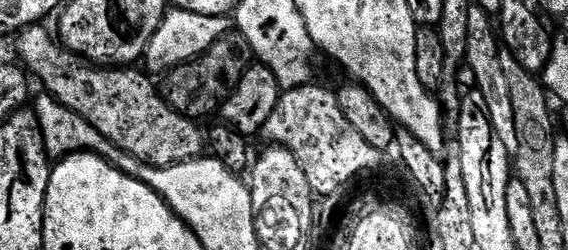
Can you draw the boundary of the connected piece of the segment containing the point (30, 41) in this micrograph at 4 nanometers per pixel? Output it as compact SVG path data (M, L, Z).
M34 25L16 36L24 70L63 106L95 125L111 145L152 167L200 159L206 154L206 132L200 131L190 116L174 109L144 70L90 65L58 42L50 28L49 31L45 25Z

